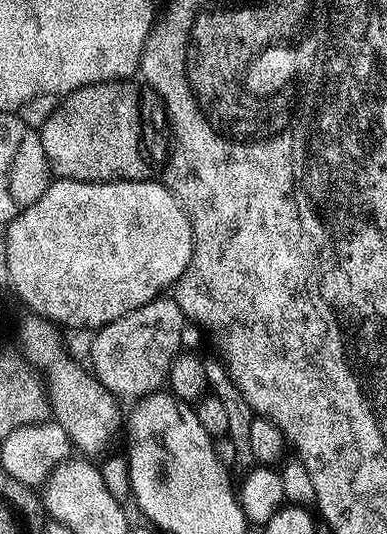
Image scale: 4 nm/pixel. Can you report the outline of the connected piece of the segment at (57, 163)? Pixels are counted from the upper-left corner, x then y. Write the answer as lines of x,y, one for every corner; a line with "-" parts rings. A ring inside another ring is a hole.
96,82
58,101
47,124
39,127
43,152
54,179
147,182
162,173
171,150
165,105
154,90
137,87
135,83

